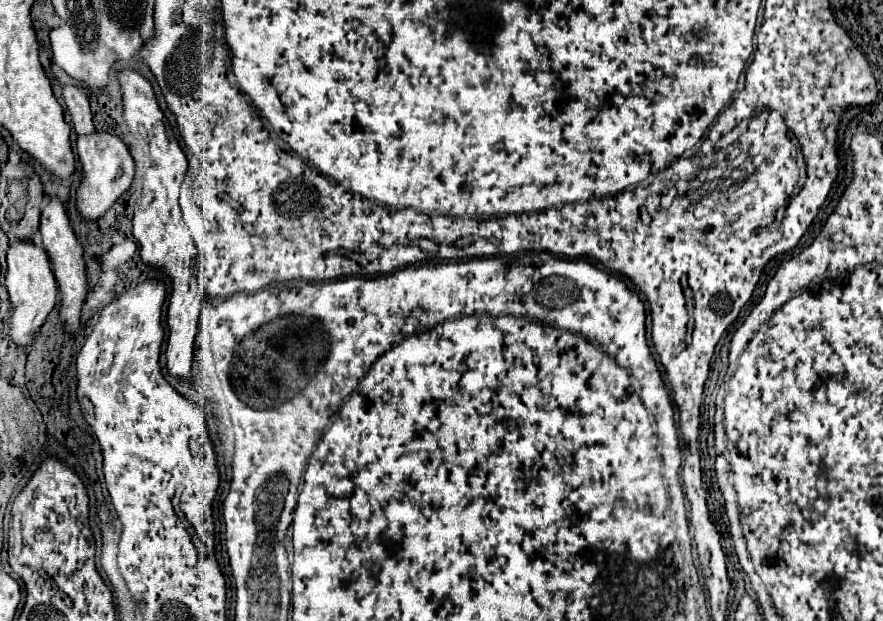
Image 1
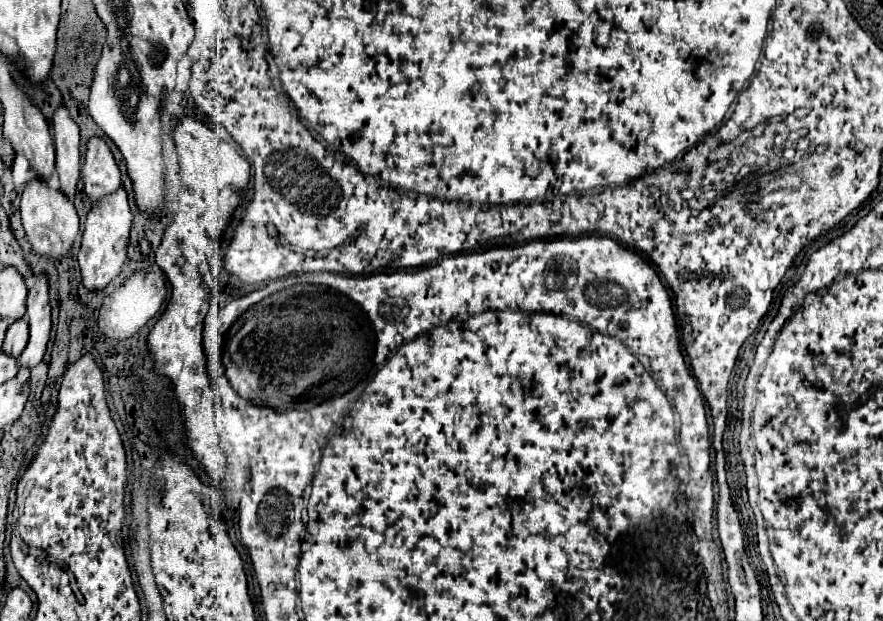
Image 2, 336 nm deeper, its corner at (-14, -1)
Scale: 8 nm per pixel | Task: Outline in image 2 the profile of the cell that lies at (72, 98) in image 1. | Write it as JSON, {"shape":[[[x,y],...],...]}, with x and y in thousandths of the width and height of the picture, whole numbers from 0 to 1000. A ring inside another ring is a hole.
{"shape":[[[105,219],[99,225],[92,283],[96,293],[96,309],[103,319],[103,325],[112,322],[112,316],[126,312],[137,300],[137,277],[117,222]]]}

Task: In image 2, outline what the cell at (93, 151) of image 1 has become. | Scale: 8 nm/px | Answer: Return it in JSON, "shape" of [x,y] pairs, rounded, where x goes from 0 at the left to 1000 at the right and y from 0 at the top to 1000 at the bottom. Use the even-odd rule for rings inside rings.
{"shape":[[[133,303],[128,312],[121,312],[105,329],[105,335],[101,338],[99,354],[96,354],[92,403],[87,409],[94,457],[99,464],[114,467],[137,438],[139,419],[144,412],[148,361],[151,361],[151,341],[148,341],[142,303]]]}

